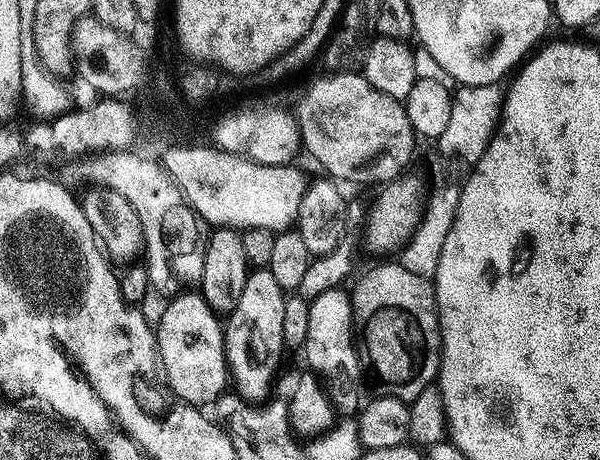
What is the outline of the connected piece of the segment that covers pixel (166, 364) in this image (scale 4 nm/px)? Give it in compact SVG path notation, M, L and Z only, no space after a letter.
M181 292L169 302L172 303L160 314L160 323L157 321L154 326L158 362L166 386L168 382L169 388L185 403L196 403L201 394L206 401L212 402L230 386L221 319L199 292Z

